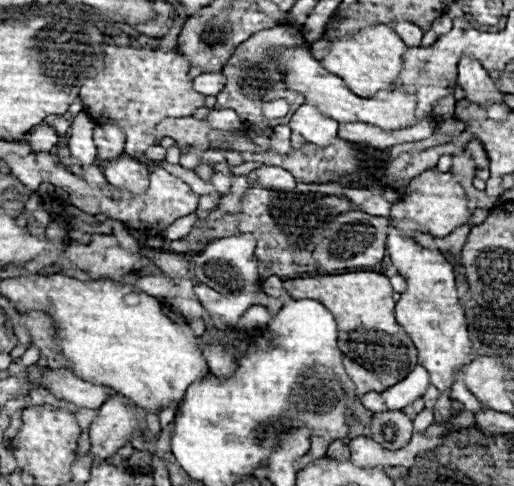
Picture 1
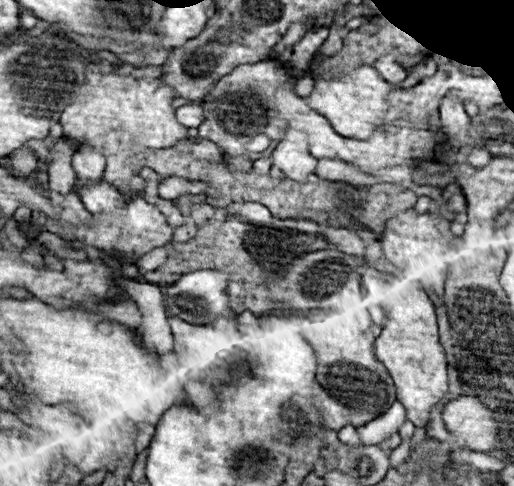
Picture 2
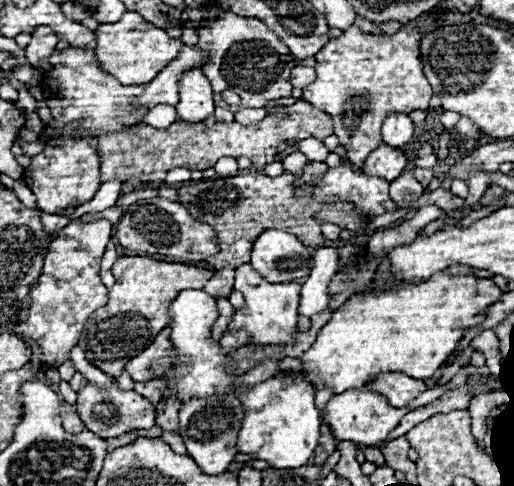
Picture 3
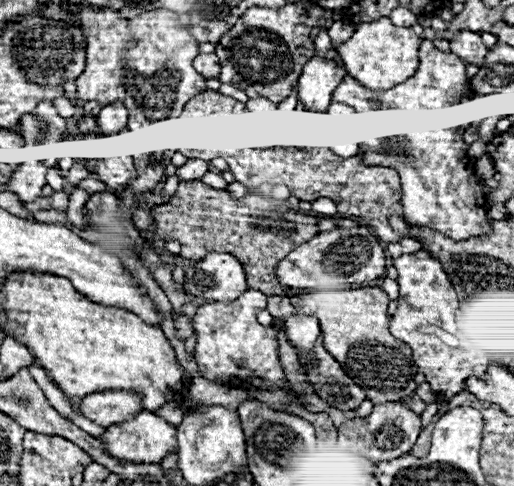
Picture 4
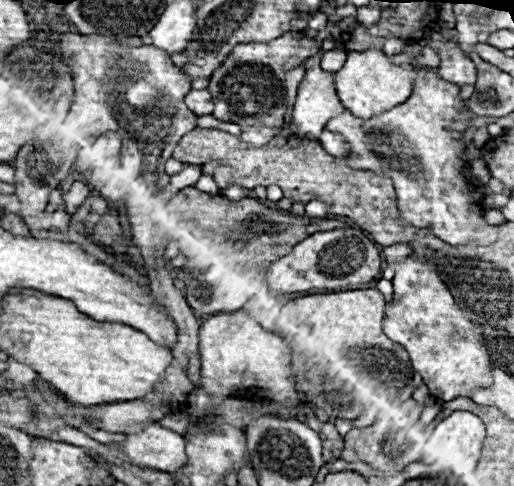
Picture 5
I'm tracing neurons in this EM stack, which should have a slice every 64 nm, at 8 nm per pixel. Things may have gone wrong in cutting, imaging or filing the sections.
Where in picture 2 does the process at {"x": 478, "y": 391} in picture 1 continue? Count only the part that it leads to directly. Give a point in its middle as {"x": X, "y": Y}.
{"x": 464, "y": 416}

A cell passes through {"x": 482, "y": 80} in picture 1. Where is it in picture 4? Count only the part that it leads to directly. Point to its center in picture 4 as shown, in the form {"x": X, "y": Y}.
{"x": 470, "y": 47}

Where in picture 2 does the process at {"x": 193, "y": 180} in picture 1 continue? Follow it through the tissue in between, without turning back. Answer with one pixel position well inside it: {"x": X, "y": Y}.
{"x": 173, "y": 214}

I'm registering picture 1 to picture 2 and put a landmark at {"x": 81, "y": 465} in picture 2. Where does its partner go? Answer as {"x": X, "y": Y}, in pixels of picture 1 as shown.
{"x": 106, "y": 443}

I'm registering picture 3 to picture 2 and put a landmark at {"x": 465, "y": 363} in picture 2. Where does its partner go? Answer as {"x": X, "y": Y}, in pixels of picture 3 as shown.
{"x": 13, "y": 302}

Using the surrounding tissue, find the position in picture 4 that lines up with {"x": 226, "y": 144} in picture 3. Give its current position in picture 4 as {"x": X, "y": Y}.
{"x": 281, "y": 171}

